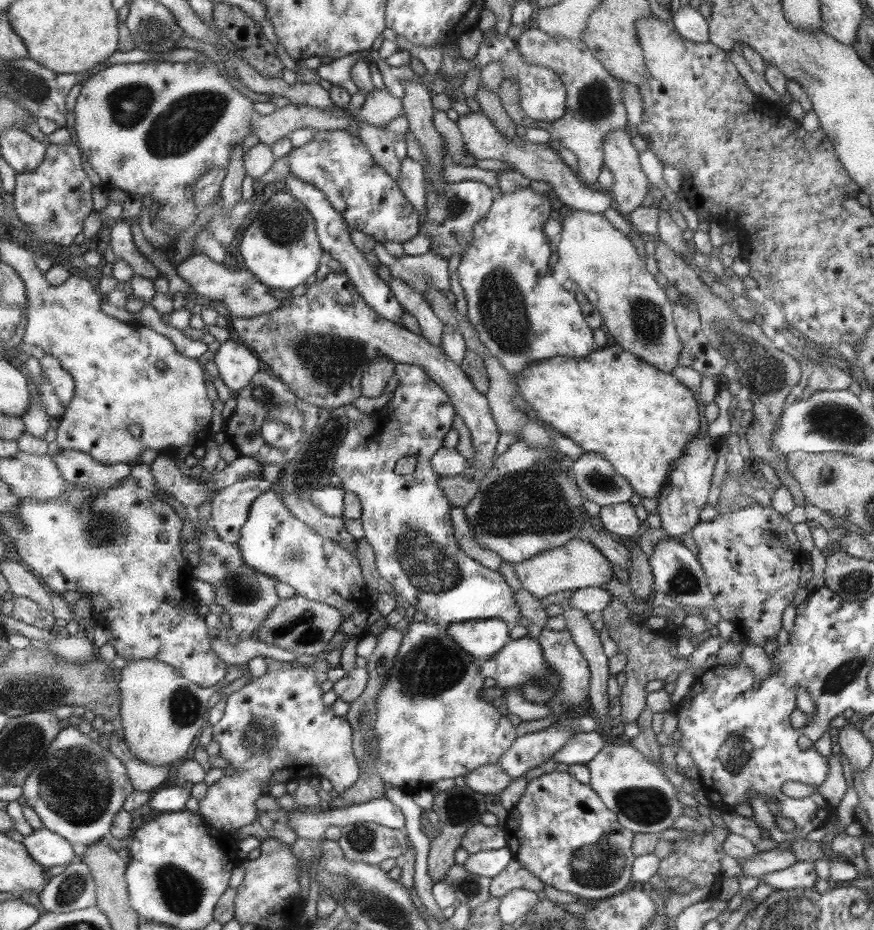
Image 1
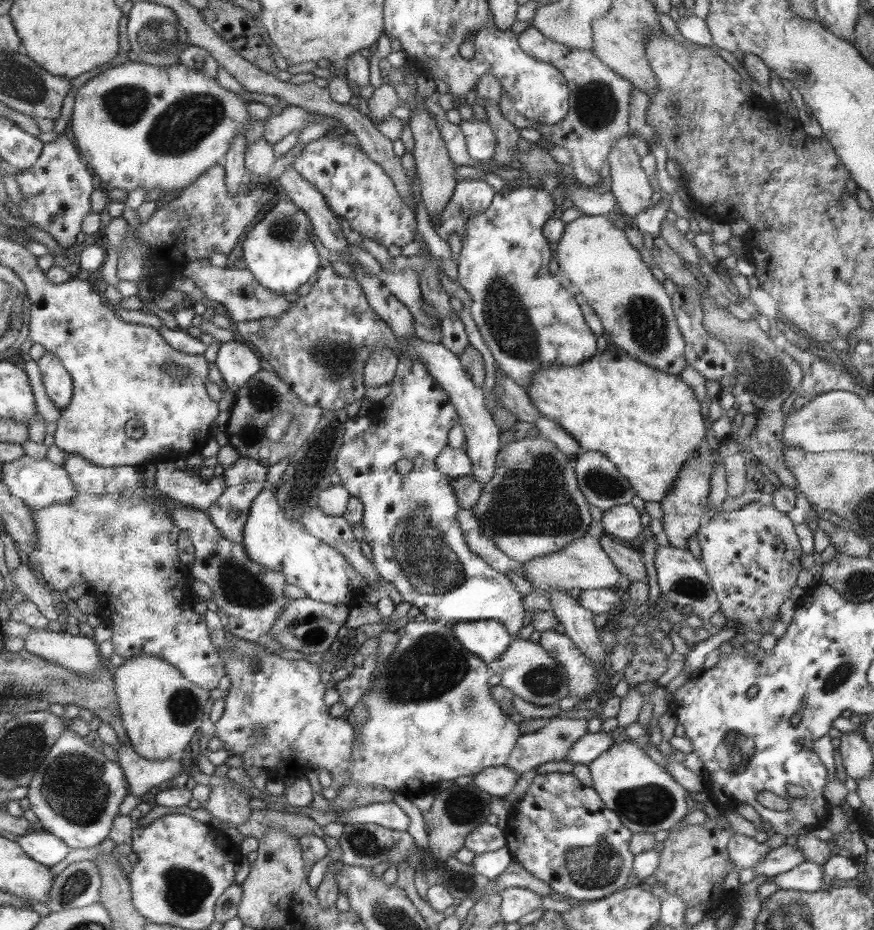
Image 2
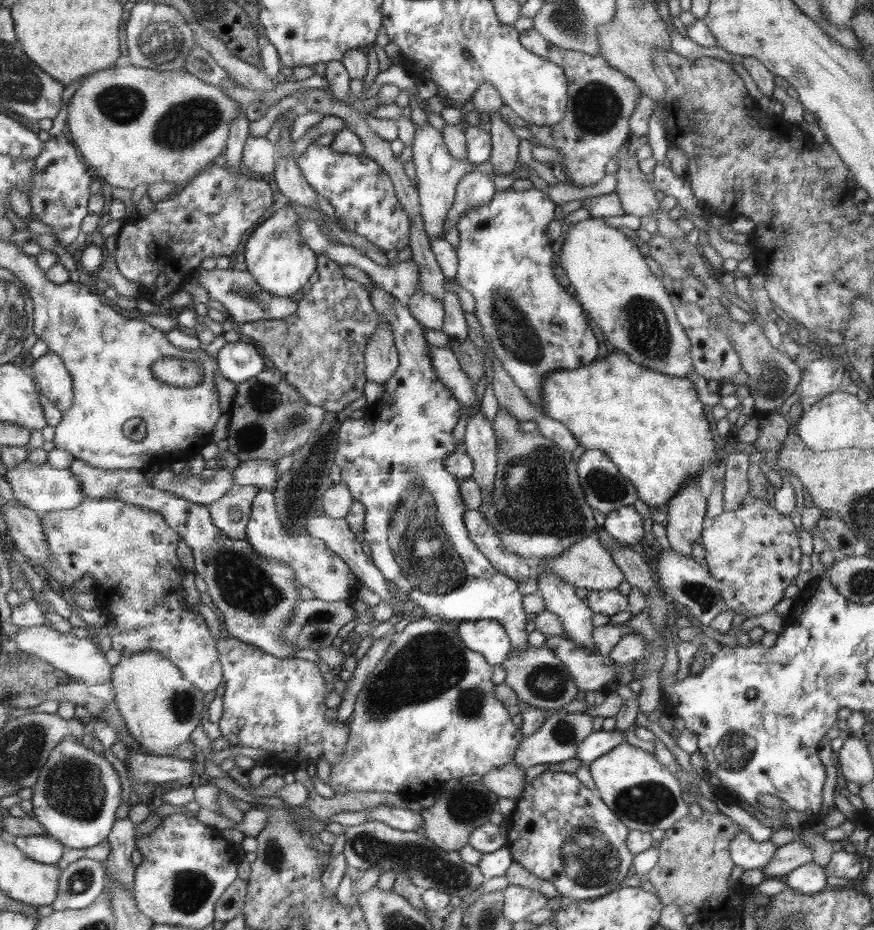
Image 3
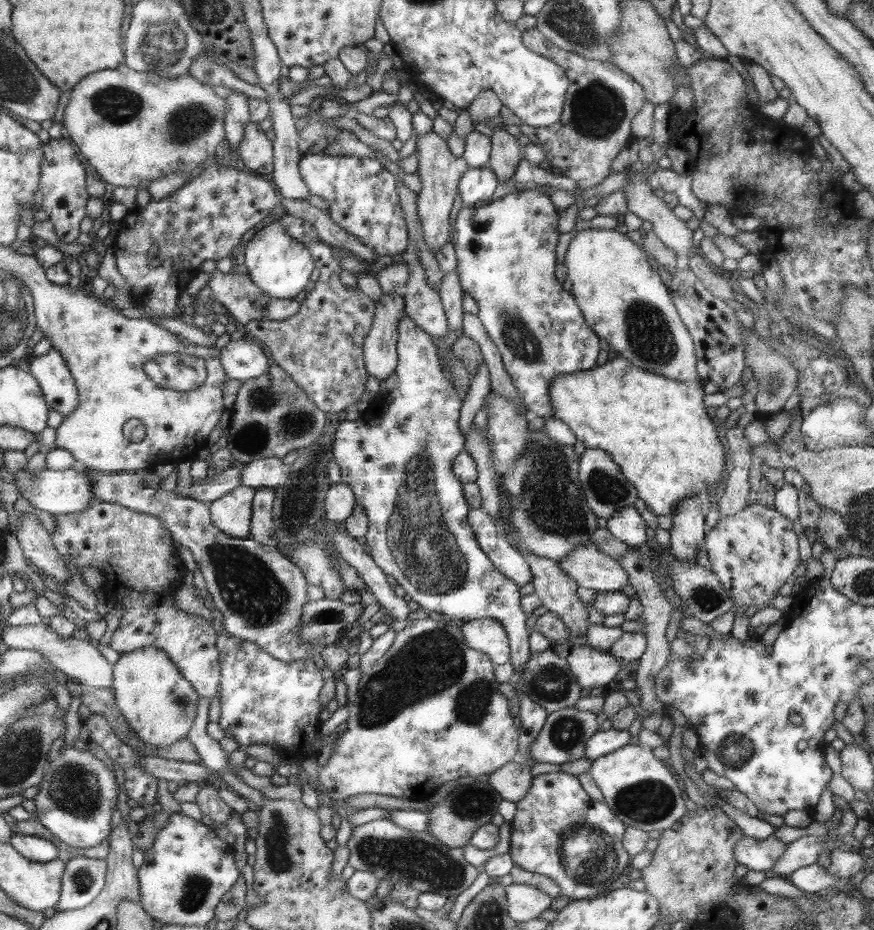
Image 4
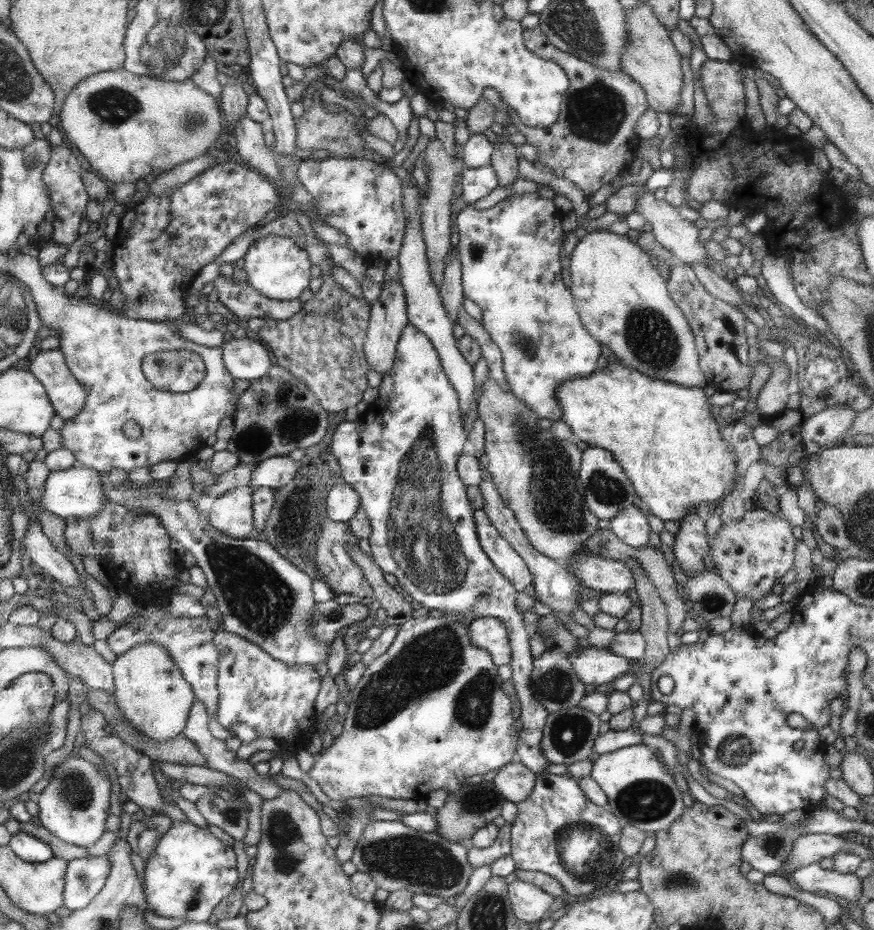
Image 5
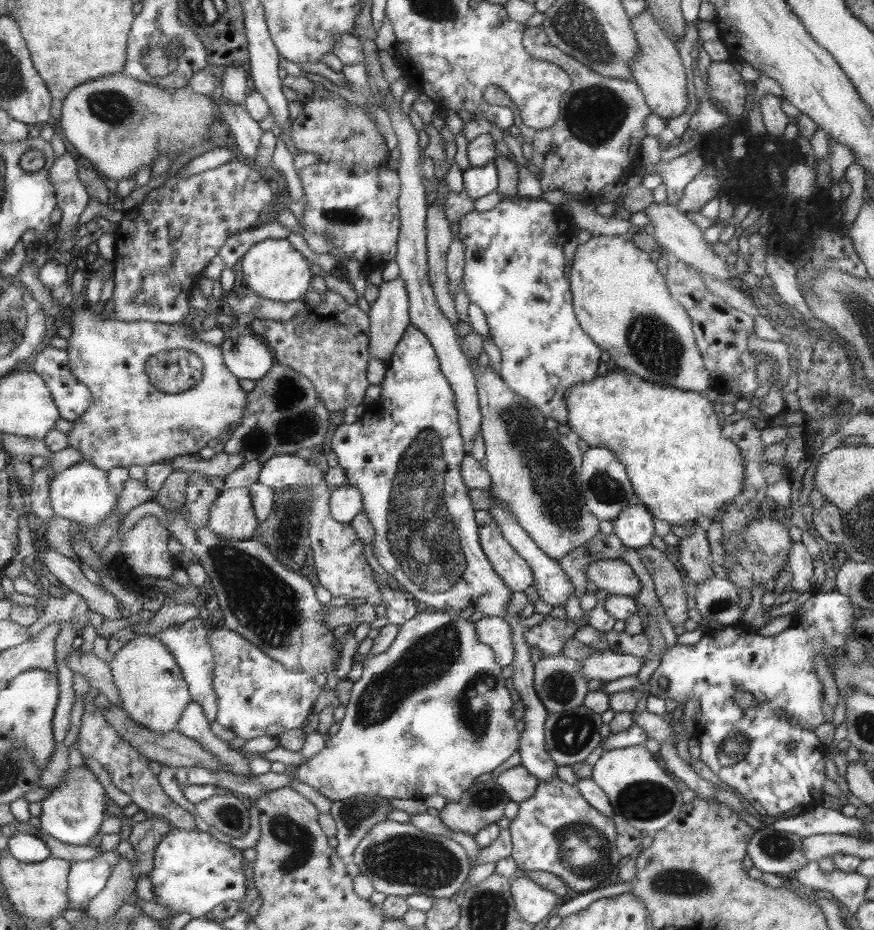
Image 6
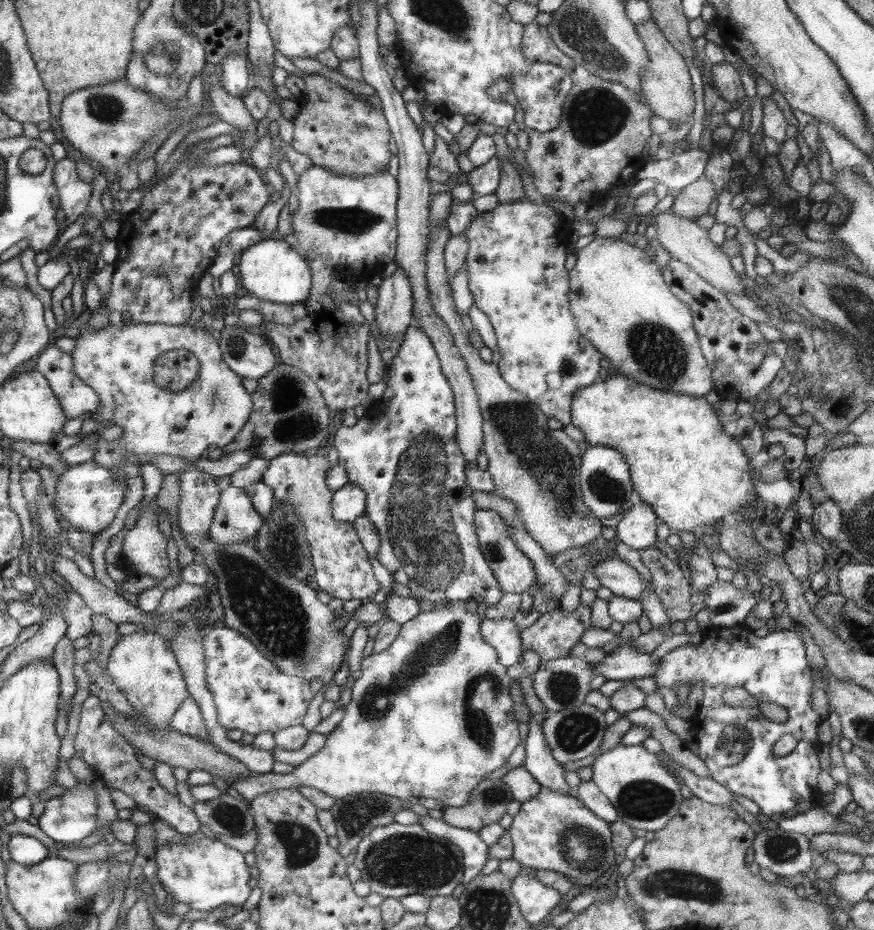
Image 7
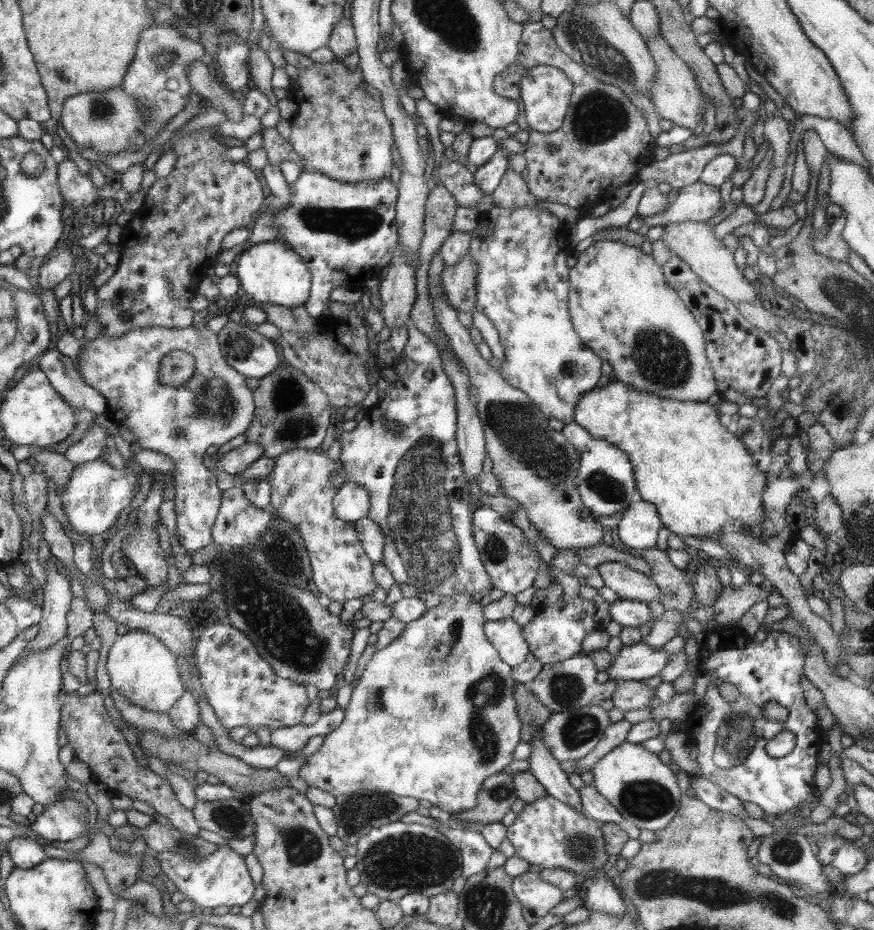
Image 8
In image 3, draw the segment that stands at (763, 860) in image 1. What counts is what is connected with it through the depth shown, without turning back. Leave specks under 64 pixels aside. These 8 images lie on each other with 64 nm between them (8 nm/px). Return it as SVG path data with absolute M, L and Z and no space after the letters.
M798 838L789 844L780 846L774 857L764 866L763 872L767 878L777 879L786 877L800 866L813 862L813 850L803 844Z

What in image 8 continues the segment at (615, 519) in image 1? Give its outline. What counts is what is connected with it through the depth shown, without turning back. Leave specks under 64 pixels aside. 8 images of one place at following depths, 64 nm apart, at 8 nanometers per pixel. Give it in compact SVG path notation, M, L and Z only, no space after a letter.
M638 500L630 506L618 524L618 534L625 546L637 552L657 545L658 532L663 526L655 504Z

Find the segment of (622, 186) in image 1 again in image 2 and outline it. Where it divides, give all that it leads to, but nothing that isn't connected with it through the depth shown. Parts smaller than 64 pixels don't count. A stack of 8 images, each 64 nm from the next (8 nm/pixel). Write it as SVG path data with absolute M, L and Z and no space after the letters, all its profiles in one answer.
M631 134L620 136L607 164L610 168L612 194L615 194L620 213L636 216L652 207L652 194L657 189L653 180L641 168L641 157L635 150L635 139Z

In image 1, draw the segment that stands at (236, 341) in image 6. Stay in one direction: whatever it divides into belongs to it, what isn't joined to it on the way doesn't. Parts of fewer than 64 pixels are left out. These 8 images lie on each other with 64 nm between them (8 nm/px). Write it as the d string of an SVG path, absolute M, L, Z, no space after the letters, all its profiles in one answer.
M232 338L222 341L215 354L214 363L218 366L218 375L230 391L240 391L250 386L260 372L260 360L246 345L236 344Z

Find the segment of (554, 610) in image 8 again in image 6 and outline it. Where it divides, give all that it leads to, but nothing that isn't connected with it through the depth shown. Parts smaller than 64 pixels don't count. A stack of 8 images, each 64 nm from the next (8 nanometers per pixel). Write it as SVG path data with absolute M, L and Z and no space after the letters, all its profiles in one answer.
M547 614L541 623L526 629L525 642L531 649L536 648L542 657L560 655L567 640L575 638L576 630L587 624L586 619L576 621L568 616L554 617L552 614Z

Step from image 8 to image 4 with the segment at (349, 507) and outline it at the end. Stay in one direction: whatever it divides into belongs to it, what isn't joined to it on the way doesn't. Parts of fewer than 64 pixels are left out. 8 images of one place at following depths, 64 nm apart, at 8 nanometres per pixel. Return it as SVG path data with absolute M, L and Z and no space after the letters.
M334 483L326 492L325 518L332 522L344 522L356 506L354 491L346 483Z

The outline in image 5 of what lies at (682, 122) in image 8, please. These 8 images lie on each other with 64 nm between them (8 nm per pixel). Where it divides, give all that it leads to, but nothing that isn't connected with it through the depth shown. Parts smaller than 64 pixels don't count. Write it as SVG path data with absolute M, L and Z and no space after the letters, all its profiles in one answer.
M639 2L636 8L626 12L626 22L629 30L628 44L622 50L622 70L630 75L647 94L647 102L652 110L674 113L680 106L680 92L682 92L682 60L676 52L667 28L659 22L658 16L650 4Z

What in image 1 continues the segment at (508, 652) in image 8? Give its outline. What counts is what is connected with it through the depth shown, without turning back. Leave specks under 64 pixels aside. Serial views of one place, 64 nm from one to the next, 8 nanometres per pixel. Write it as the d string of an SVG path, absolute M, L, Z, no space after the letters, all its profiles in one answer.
M498 618L449 623L446 630L475 660L492 660L508 642L508 626Z

